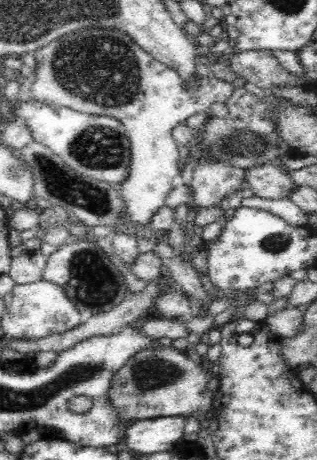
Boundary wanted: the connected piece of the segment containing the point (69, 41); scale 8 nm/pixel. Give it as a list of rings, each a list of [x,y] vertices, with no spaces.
[[[104,28],[77,31],[63,39],[54,40],[53,43],[35,51],[34,57],[37,64],[36,69],[32,71],[37,74],[37,78],[30,85],[33,100],[55,107],[72,108],[90,115],[109,115],[119,119],[127,129],[131,160],[127,176],[116,185],[120,198],[124,200],[124,208],[121,209],[120,216],[113,222],[109,232],[129,235],[133,239],[141,238],[141,231],[149,227],[155,212],[166,204],[167,195],[172,189],[172,180],[181,172],[182,148],[172,136],[173,128],[196,112],[208,110],[207,108],[211,108],[214,102],[223,104],[233,95],[234,84],[224,82],[213,74],[205,78],[195,74],[194,78],[198,78],[196,82],[198,89],[205,91],[205,96],[197,102],[197,94],[186,90],[181,74],[155,60],[123,32]]]

